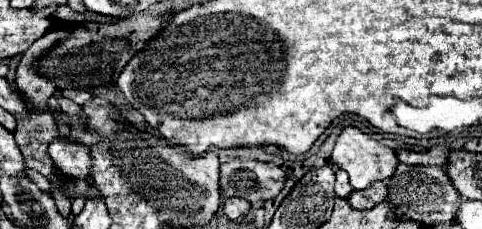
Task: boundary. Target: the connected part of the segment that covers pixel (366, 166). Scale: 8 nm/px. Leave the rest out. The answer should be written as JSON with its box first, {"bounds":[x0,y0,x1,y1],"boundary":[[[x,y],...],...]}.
{"bounds":[332,126,398,190],"boundary":[[[346,126],[340,136],[336,138],[336,144],[334,144],[334,150],[332,150],[332,162],[346,170],[348,176],[350,176],[350,186],[354,190],[364,190],[368,188],[372,182],[376,180],[384,180],[384,178],[390,178],[398,166],[398,158],[394,154],[394,150],[390,148],[384,148],[380,142],[372,140],[368,134],[360,132],[358,128],[354,126]]]}

